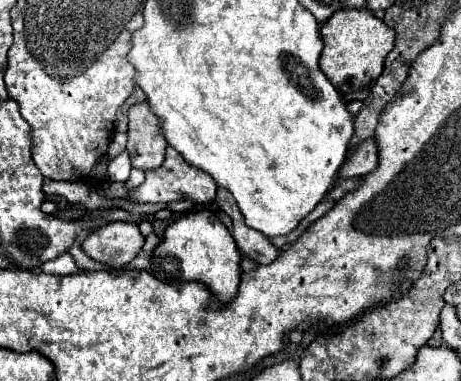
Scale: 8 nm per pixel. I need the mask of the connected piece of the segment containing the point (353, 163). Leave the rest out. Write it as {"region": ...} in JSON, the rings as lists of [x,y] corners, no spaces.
{"region":[[[367,139],[355,147],[353,153],[349,153],[347,161],[339,169],[339,177],[351,179],[351,177],[361,177],[377,167],[377,147],[375,139]]]}

